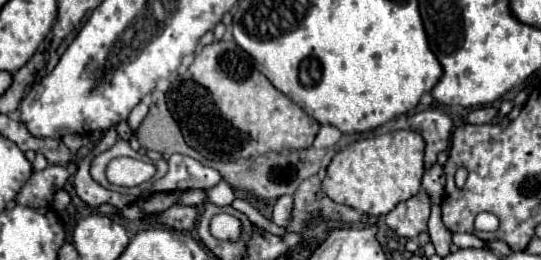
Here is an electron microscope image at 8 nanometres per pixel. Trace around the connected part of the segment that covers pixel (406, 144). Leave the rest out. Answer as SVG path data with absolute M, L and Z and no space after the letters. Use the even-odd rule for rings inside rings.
M396 130L374 138L364 138L338 152L322 182L322 190L338 204L346 204L364 214L380 216L420 192L424 174L424 140L414 130Z

